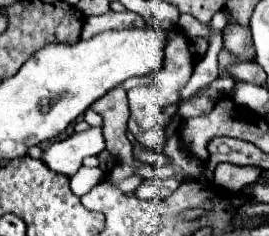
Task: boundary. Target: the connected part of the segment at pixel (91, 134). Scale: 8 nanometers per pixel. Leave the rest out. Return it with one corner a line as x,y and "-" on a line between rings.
90,127
82,133
70,135
68,139
54,141
48,149
42,151
42,161
56,173
64,173
72,177
80,169
84,157
98,155
104,151
104,147
106,147
106,141
104,141
102,129

